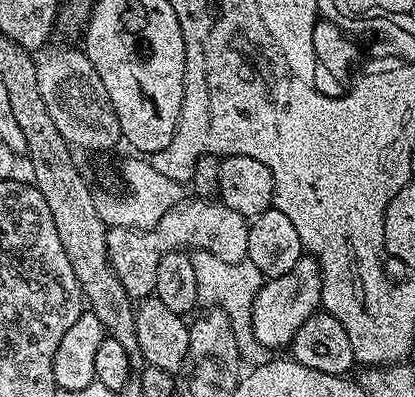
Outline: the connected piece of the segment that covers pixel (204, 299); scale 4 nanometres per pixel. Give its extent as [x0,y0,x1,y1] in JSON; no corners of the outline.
[190,251,268,366]

